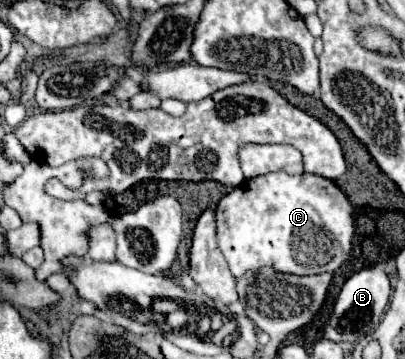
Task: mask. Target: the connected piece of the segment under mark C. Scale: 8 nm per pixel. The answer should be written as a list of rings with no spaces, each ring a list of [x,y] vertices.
[[[266,173],[244,181],[216,207],[218,247],[234,277],[270,265],[282,273],[334,273],[350,255],[354,207],[332,181],[314,173]]]

